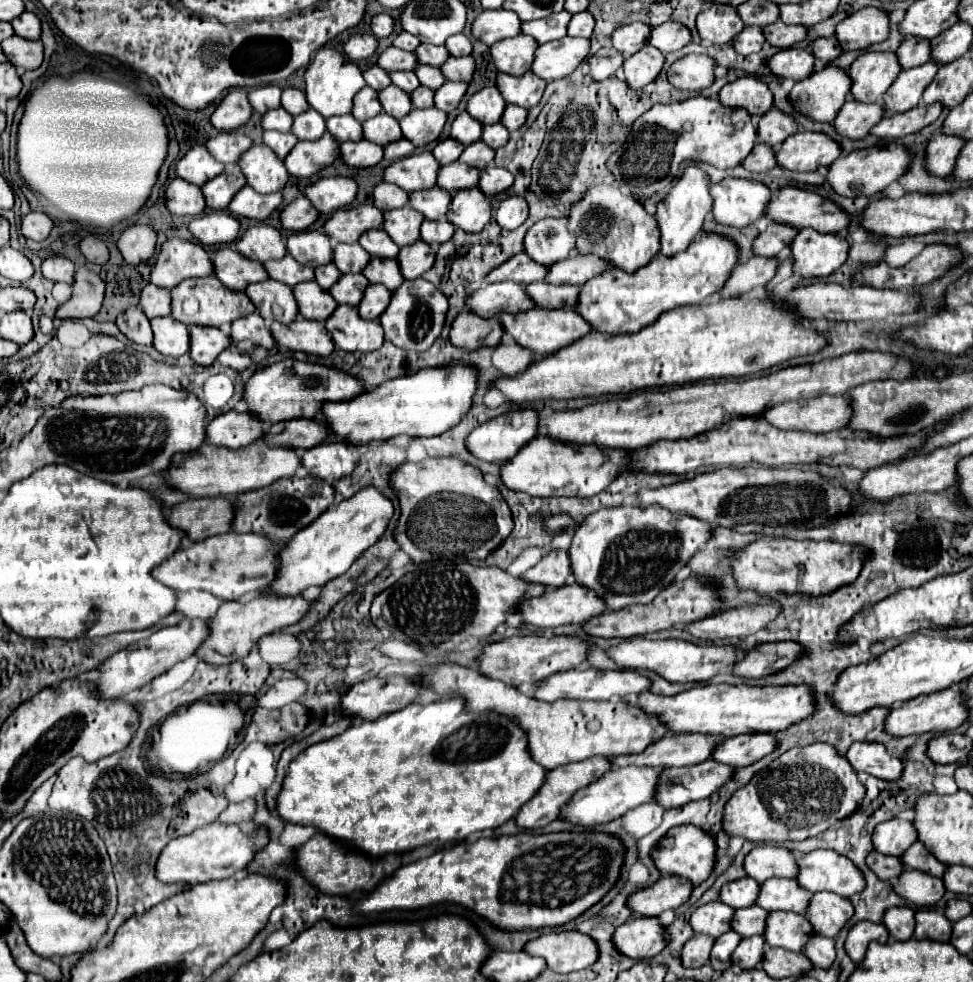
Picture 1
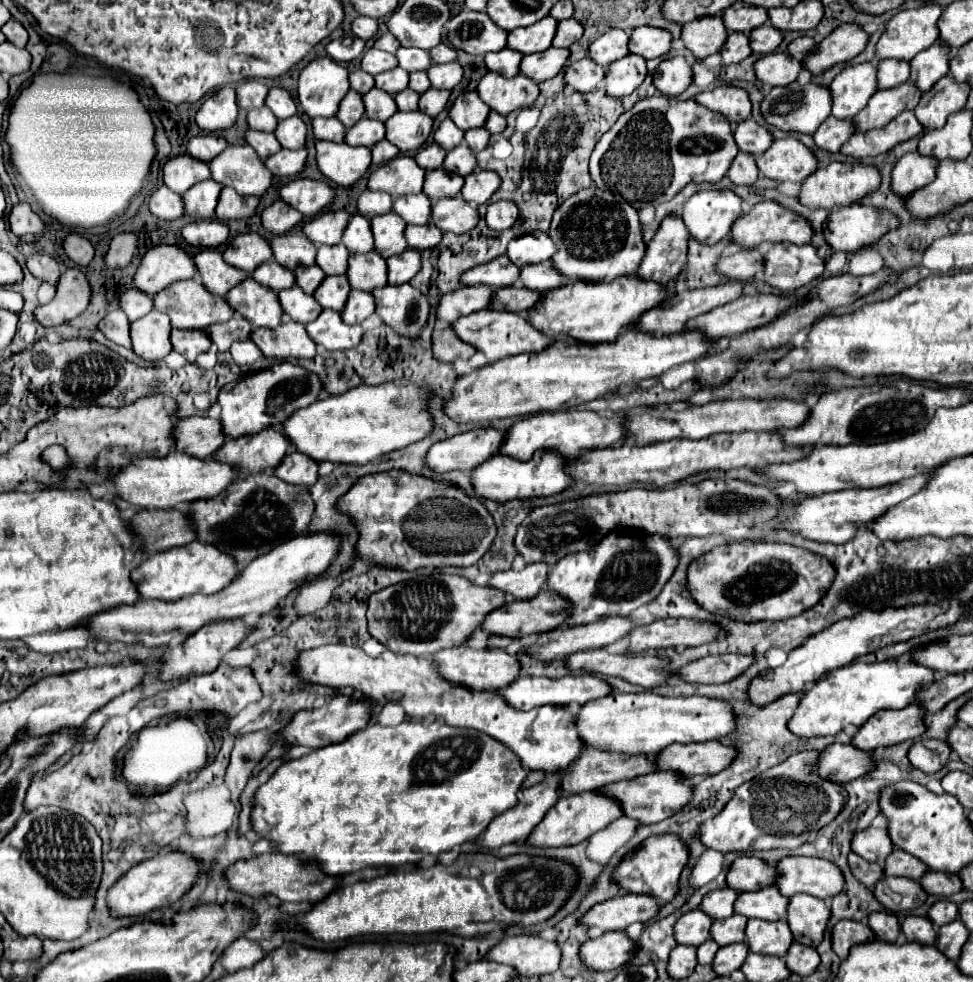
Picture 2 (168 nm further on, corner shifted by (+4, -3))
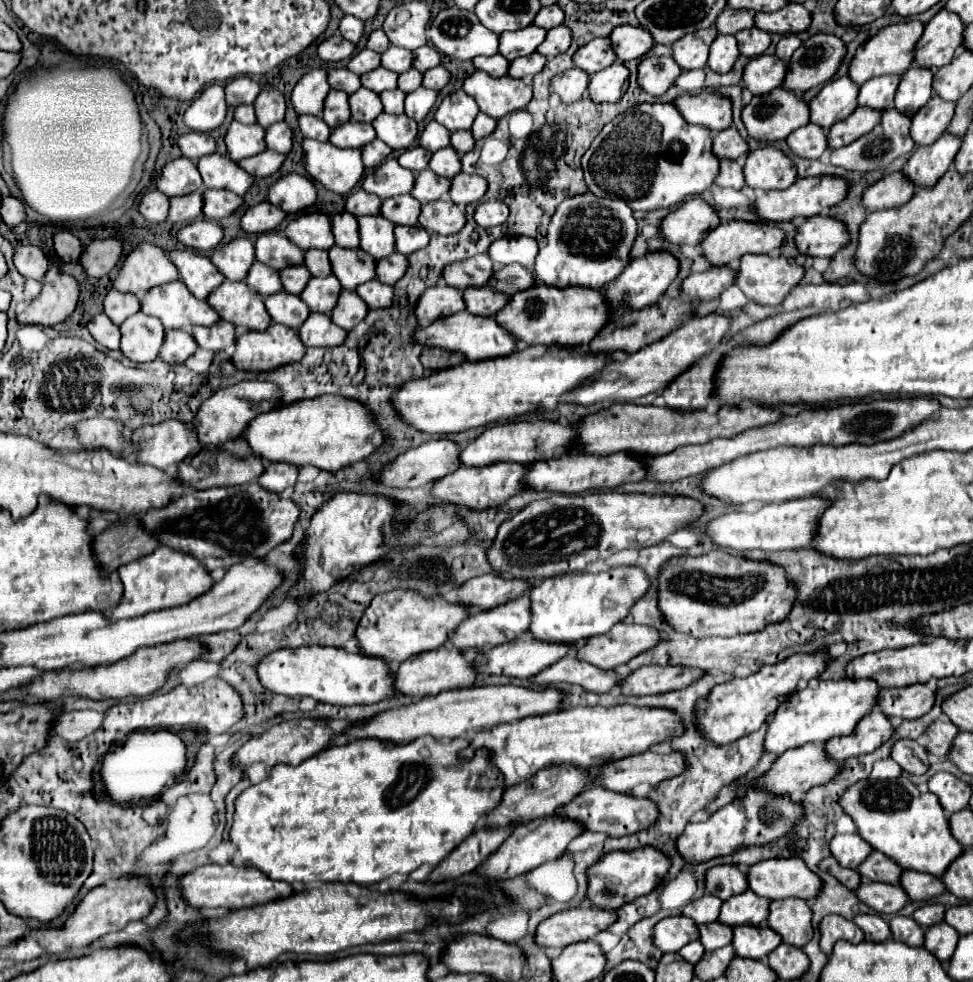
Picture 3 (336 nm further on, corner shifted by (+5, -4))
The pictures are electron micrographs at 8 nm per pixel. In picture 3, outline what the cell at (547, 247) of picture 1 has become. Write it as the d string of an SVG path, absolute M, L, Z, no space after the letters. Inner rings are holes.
M503 236L489 246L489 258L493 260L493 264L501 266L501 264L517 262L527 270L533 268L537 252L539 246L529 236Z

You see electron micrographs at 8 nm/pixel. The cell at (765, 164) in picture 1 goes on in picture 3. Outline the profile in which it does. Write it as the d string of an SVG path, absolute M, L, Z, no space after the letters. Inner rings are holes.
M721 160L715 184L717 186L731 186L735 190L741 190L745 186L743 168L735 160Z

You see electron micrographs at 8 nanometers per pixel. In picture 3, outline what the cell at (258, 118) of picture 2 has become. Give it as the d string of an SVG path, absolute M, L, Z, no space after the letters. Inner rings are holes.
M243 104L243 106L235 108L235 120L241 122L241 124L255 124L257 120L255 120L255 110L253 110L253 106Z

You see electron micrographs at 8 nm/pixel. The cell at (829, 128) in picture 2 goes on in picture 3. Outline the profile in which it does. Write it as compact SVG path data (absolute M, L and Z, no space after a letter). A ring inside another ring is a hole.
M807 124L785 138L789 150L799 158L817 160L827 150L827 134L817 124Z

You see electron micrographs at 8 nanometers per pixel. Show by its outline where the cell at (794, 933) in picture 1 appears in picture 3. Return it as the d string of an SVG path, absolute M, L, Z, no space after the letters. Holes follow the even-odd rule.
M747 924L747 928L733 928L731 944L735 948L735 956L763 960L781 942L779 942L779 936L775 932L771 932L771 928Z

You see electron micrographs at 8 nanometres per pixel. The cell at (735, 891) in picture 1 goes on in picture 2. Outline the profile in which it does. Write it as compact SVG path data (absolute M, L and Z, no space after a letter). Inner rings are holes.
M724 887L724 889L716 889L716 891L710 891L702 903L704 903L704 913L710 915L712 919L724 919L724 917L730 917L734 913L734 903L736 903L736 897L740 893L730 889L730 887Z

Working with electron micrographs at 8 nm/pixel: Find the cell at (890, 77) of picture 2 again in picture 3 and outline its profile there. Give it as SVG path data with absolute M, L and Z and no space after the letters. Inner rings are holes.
M879 76L873 78L869 82L865 82L859 88L859 96L857 96L857 106L867 106L867 108L891 108L893 104L893 96L897 92L899 86L899 78L897 76Z

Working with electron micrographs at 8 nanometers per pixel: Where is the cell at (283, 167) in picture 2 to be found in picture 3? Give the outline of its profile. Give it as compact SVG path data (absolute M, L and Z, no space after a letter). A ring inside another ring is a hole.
M265 150L265 152L261 152L259 156L251 156L251 158L247 158L247 160L239 160L237 164L239 164L239 168L247 170L251 176L255 176L255 178L265 178L265 176L275 174L275 172L281 168L283 160L285 160L283 154Z

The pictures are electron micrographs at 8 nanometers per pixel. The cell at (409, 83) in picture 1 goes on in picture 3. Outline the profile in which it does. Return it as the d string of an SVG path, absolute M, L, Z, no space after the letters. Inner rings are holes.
M375 68L361 76L361 84L369 90L373 90L373 88L393 90L393 88L397 88L397 74L391 70L385 70L385 68Z

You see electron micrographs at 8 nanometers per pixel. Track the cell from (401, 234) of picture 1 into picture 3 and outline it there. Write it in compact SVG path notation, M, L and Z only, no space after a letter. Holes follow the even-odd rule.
M381 214L379 216L361 216L357 218L357 222L359 222L359 248L363 252L367 252L373 258L385 258L391 252L395 252L395 236L393 236L395 224L391 224Z

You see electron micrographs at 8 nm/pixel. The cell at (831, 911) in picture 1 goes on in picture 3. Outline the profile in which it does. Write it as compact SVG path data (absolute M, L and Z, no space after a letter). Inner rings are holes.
M799 898L773 900L769 908L767 926L773 932L777 932L785 944L803 948L813 936L811 908L807 900Z

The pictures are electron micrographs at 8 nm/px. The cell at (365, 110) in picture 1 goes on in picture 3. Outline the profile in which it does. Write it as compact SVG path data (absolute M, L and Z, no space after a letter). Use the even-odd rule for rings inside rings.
M331 90L327 94L327 102L323 102L323 112L321 118L325 120L325 124L329 128L335 128L337 124L343 124L351 118L349 112L349 102L347 102L347 94L339 92L339 90Z

